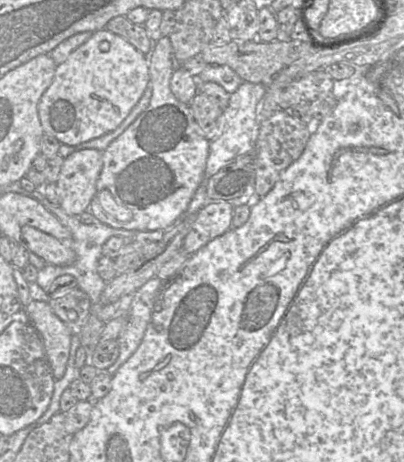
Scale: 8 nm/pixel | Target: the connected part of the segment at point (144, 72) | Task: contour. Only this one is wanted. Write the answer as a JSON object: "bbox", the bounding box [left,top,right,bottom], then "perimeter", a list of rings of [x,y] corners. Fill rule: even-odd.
{"bbox":[38,29,149,146],"perimeter":[[[106,29],[96,31],[65,62],[56,66],[54,79],[38,103],[44,133],[55,137],[61,144],[74,146],[114,131],[138,103],[149,83],[149,62],[145,54]]]}

